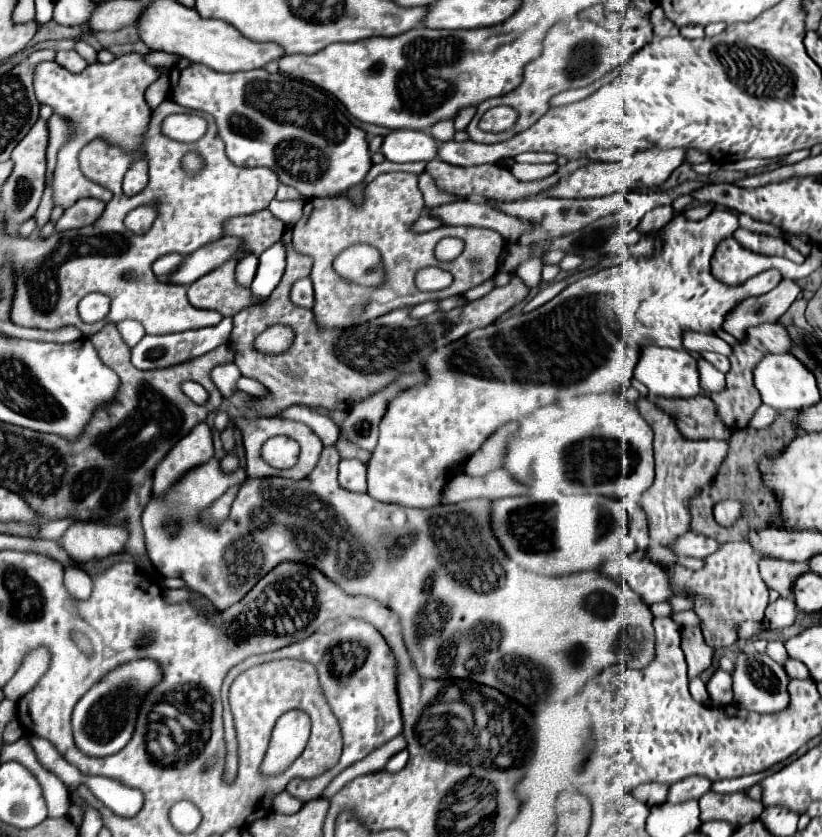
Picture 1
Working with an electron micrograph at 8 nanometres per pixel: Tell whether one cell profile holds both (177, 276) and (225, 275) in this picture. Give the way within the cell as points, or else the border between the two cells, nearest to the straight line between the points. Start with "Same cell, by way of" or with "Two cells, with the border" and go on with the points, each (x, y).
Two cells, with the border (186, 286), (191, 285), (191, 283), (200, 279), (209, 271), (219, 268), (225, 261), (237, 255)

